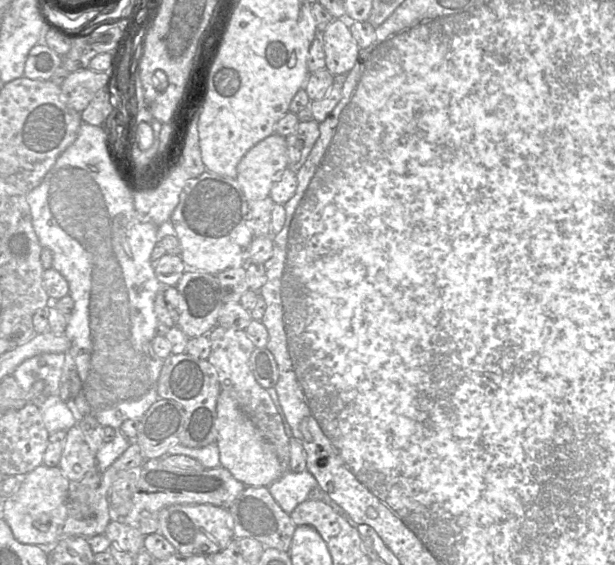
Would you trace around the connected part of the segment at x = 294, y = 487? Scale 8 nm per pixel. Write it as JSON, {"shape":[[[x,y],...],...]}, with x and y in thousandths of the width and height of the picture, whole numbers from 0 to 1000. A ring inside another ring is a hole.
{"shape":[[[496,832],[462,837],[436,865],[454,896],[472,912],[483,894],[499,885],[502,869],[515,858],[514,846]]]}

